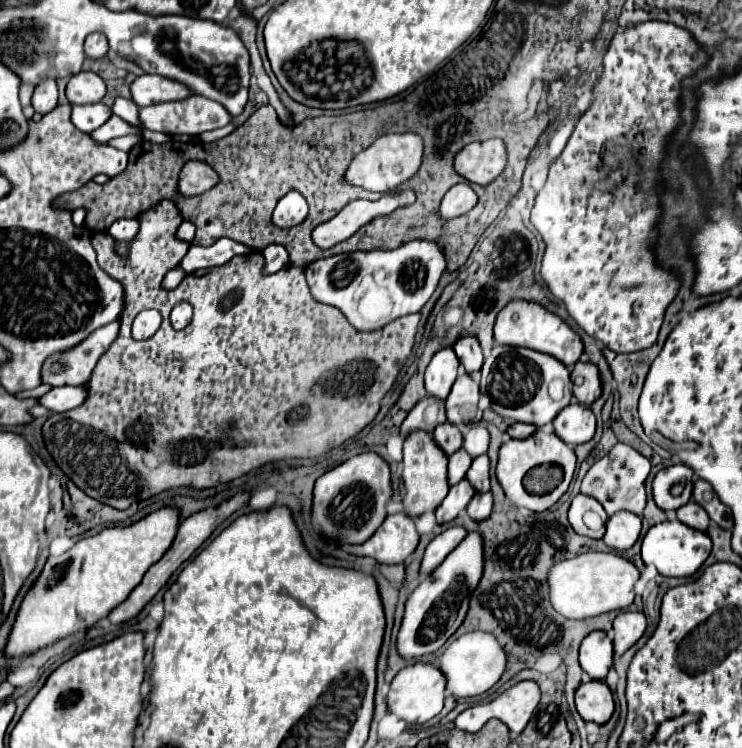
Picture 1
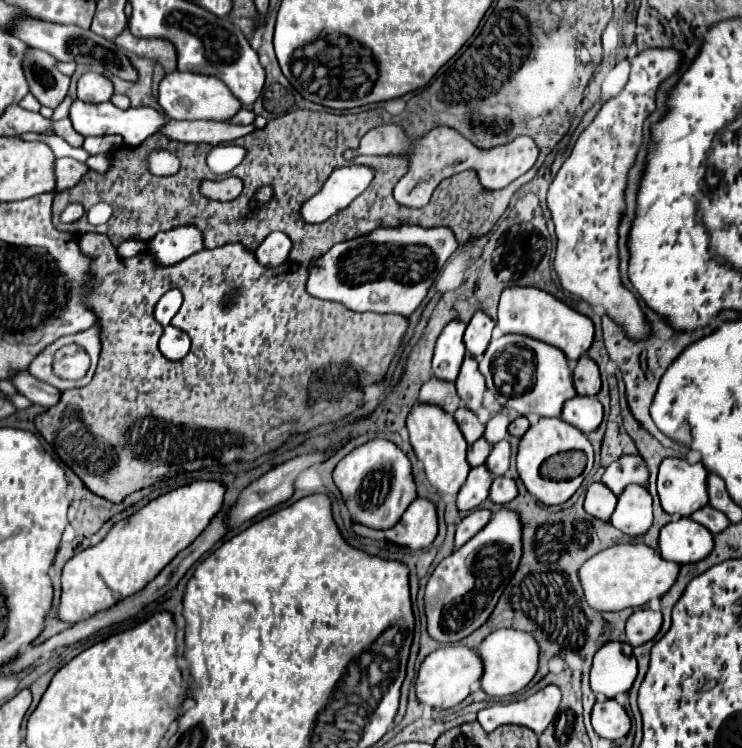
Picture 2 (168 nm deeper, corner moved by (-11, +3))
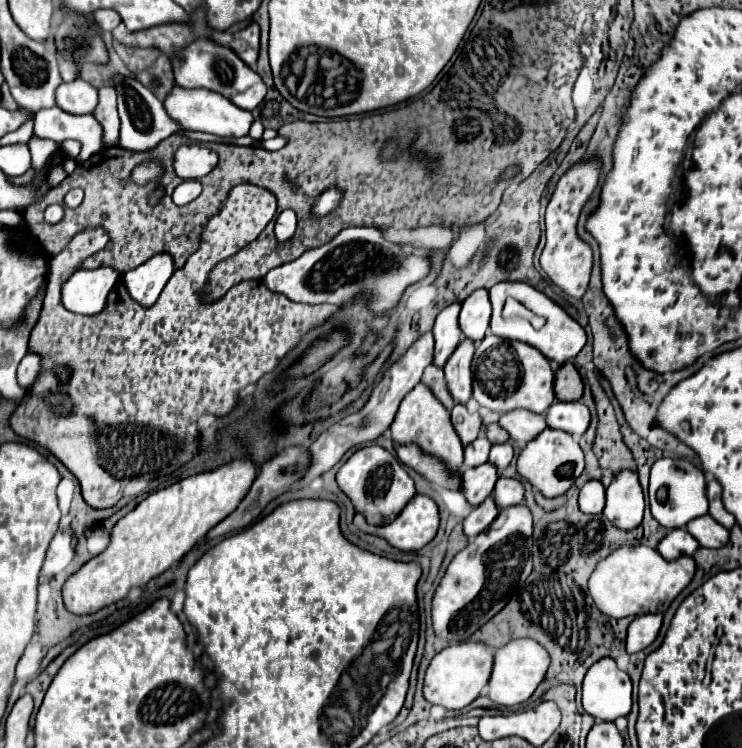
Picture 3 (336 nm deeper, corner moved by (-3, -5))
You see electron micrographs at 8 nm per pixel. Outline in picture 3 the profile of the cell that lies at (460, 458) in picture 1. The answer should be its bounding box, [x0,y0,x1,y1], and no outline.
[464,436,492,468]

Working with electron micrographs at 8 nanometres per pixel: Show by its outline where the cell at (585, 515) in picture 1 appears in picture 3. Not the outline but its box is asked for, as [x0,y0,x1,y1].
[580,480,604,514]

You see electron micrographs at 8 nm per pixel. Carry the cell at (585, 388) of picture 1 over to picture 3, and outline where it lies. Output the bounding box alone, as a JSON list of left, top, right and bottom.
[554,362,584,400]

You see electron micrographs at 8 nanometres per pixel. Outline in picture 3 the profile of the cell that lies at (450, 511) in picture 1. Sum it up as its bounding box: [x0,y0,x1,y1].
[462,462,498,506]

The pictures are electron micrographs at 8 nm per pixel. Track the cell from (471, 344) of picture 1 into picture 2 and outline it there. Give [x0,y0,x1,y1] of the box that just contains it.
[464,312,494,358]

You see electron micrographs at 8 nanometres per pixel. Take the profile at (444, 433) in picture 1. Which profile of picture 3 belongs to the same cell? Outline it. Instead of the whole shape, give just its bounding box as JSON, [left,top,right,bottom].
[452,404,482,446]

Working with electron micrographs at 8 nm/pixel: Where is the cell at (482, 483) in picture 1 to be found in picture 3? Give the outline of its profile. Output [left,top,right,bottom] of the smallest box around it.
[490,440,514,470]

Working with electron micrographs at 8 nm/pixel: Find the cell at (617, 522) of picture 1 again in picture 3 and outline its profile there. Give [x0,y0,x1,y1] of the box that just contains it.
[604,470,644,530]

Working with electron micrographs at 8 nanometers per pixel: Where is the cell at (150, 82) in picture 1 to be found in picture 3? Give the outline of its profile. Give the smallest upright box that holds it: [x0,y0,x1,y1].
[164,86,254,138]

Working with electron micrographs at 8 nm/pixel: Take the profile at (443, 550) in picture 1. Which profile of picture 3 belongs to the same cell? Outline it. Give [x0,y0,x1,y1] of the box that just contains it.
[464,496,500,540]

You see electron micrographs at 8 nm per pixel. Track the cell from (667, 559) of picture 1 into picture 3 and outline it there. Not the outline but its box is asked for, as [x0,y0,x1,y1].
[658,528,700,560]

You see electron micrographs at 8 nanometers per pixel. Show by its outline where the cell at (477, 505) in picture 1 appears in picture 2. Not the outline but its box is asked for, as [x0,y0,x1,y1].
[490,476,518,504]

